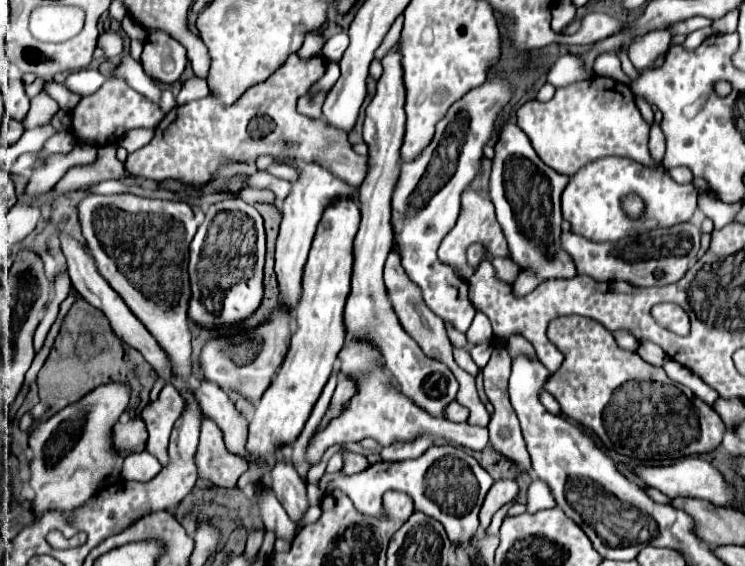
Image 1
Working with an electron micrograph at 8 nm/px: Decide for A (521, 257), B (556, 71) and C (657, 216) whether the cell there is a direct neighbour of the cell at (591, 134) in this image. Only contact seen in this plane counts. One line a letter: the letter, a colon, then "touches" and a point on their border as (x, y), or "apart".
A: touches (538, 154)
B: touches (574, 81)
C: touches (616, 156)

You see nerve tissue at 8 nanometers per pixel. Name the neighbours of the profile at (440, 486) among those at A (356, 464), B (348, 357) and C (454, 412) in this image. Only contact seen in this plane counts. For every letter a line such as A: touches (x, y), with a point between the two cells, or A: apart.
A: touches (355, 472)
B: touches (458, 445)
C: apart

